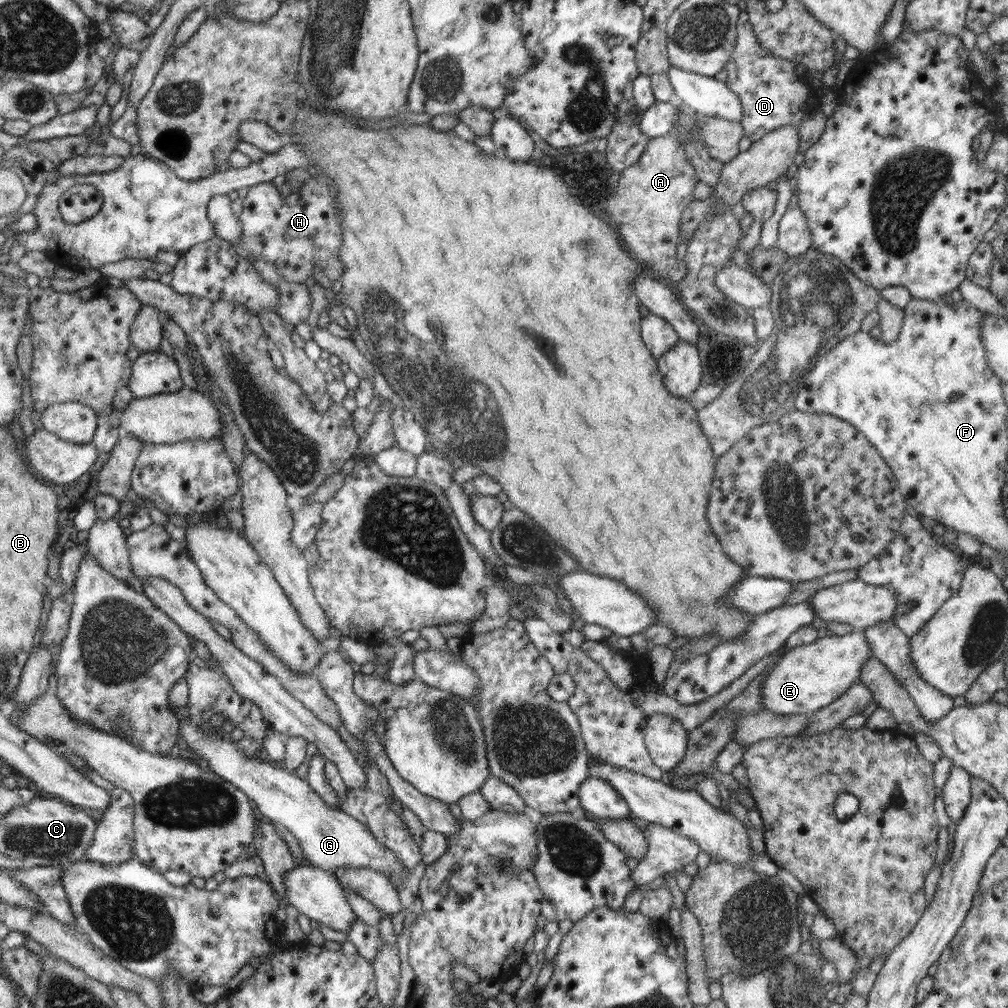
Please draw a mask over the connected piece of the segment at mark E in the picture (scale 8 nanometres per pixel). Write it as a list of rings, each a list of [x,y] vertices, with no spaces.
[[[854,630],[844,635],[819,637],[818,640],[807,645],[792,647],[786,650],[781,659],[770,669],[761,682],[761,702],[766,710],[781,715],[811,714],[818,709],[828,706],[851,684],[859,682],[862,665],[874,657],[863,631]]]

